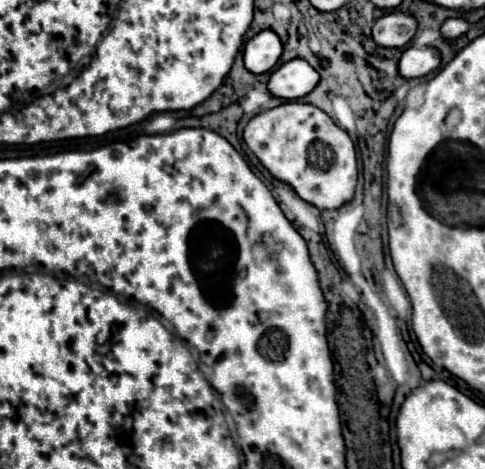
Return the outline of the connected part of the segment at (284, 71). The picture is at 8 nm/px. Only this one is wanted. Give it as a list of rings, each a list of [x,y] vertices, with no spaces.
[[[293,58],[285,64],[281,64],[269,78],[269,90],[277,98],[295,100],[305,94],[309,94],[317,84],[321,76],[319,72],[303,58]]]

